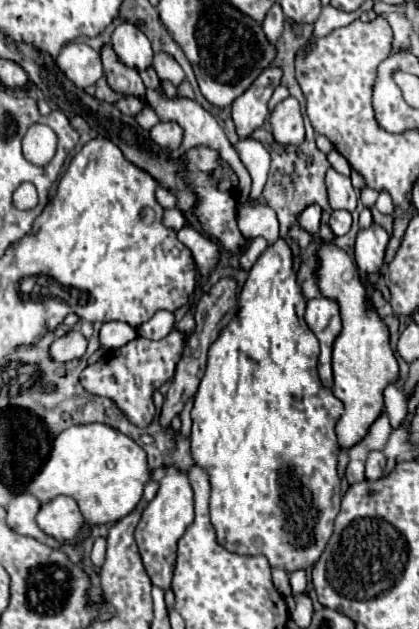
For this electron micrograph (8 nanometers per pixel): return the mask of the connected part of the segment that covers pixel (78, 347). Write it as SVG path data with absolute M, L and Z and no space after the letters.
M78 328L70 330L62 338L56 338L50 346L50 356L58 362L68 362L74 358L82 358L88 348L88 338L82 336Z

